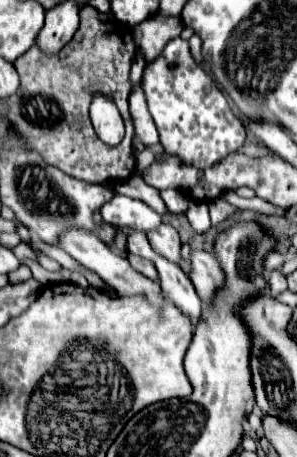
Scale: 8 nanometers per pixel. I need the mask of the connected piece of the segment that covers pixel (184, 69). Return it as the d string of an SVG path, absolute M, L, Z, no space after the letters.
M170 40L162 54L146 66L144 90L162 146L182 162L208 168L244 144L246 132L240 118L234 116L214 80L194 62L186 40Z

